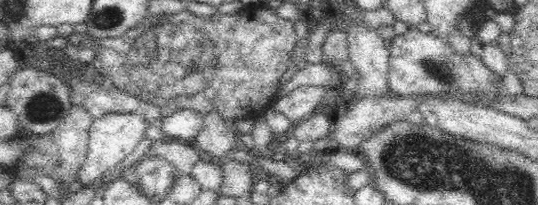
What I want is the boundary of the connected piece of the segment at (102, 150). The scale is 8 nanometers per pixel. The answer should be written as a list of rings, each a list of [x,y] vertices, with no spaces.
[[[135,113],[108,114],[94,120],[89,133],[89,152],[77,181],[87,187],[95,180],[102,178],[104,173],[115,168],[120,161],[124,161],[124,158],[128,157],[138,147],[138,144],[146,137],[146,130],[149,127],[149,121]]]

